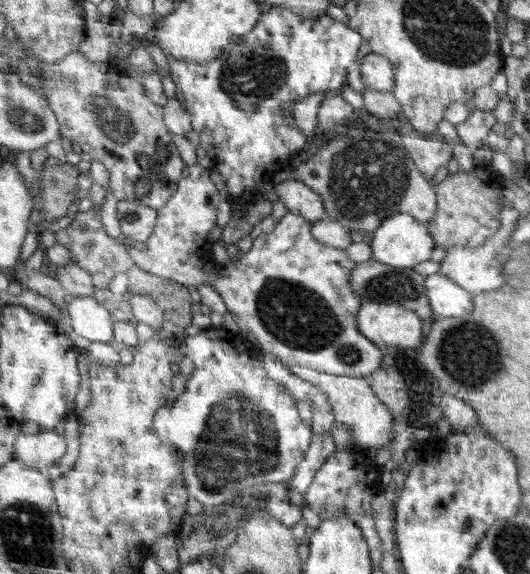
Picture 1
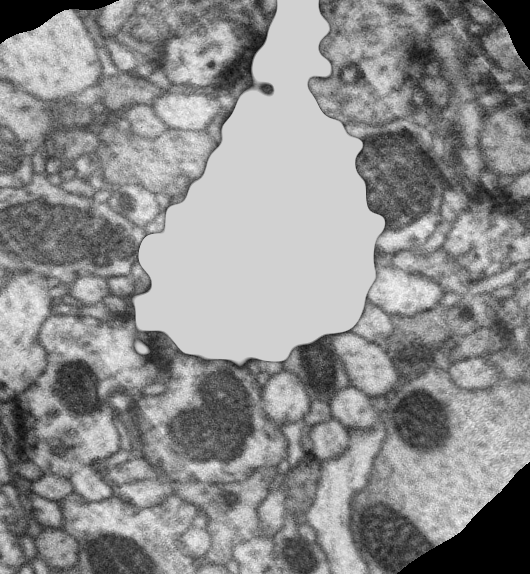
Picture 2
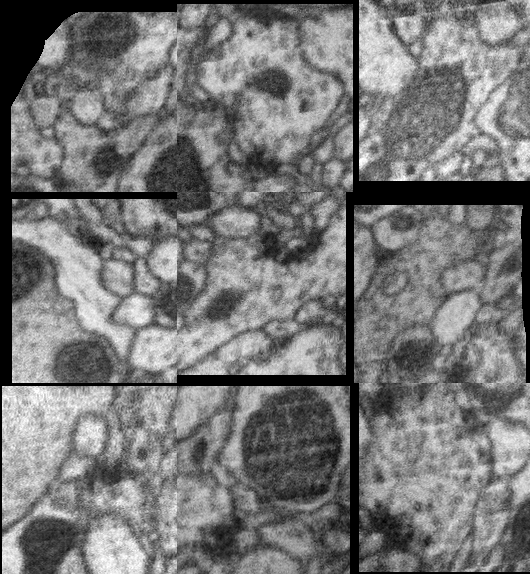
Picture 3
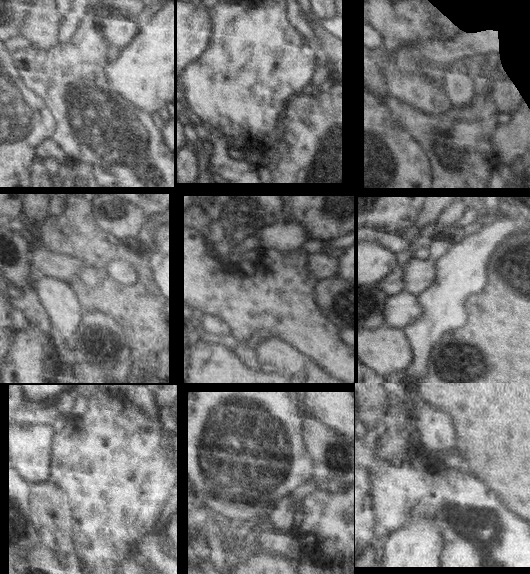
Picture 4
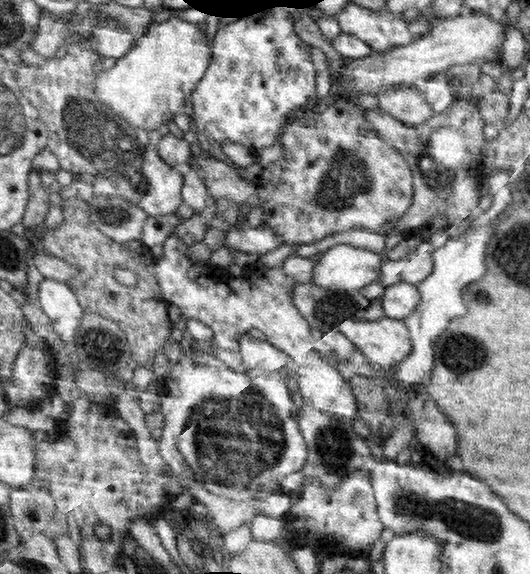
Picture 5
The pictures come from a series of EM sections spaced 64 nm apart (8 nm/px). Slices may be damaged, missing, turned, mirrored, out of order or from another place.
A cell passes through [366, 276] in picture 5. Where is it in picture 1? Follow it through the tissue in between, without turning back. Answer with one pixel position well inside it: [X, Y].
[402, 241]

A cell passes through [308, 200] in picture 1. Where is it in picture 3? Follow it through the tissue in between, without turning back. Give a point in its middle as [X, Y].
[268, 191]

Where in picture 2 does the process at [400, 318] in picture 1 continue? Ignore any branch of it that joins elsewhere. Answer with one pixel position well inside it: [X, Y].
[369, 368]

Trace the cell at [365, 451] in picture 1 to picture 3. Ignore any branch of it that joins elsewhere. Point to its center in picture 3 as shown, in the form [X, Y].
[194, 400]

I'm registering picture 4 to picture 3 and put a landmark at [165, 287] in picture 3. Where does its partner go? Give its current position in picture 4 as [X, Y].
[379, 284]

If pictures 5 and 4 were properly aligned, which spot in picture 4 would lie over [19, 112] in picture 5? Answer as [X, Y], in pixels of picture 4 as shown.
[23, 100]

